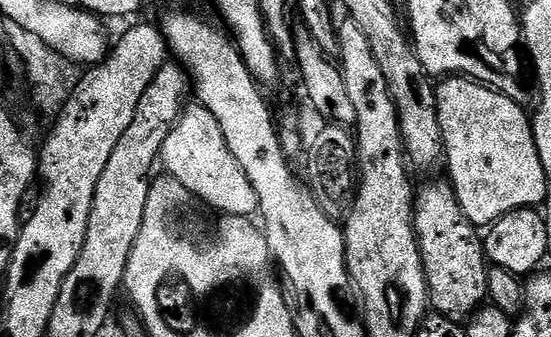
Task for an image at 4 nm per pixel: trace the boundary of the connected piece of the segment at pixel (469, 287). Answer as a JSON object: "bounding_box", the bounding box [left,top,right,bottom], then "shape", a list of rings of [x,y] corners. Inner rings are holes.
{"bounding_box":[412,181,490,320],"shape":[[[447,181],[428,182],[415,191],[412,227],[416,230],[416,242],[420,245],[424,272],[428,276],[431,309],[453,320],[475,315],[488,298],[490,268],[484,257],[481,235],[462,212],[456,193]]]}

